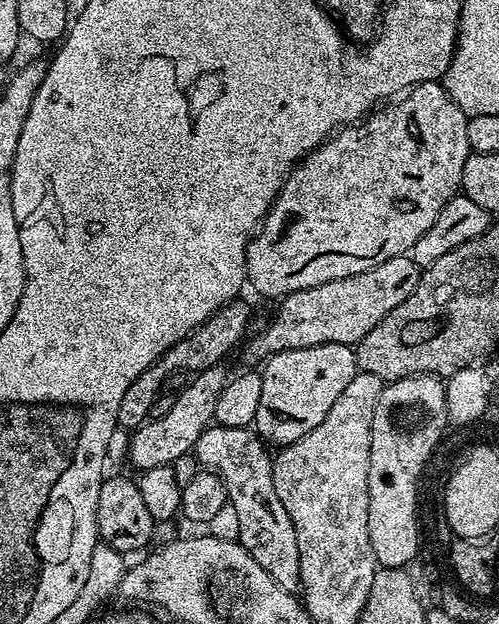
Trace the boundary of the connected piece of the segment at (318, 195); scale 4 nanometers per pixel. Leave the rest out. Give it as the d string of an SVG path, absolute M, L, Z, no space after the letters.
M427 81L408 90L395 103L385 104L369 113L363 123L355 127L341 128L324 144L313 149L285 179L284 186L280 188L280 193L276 196L276 202L268 208L267 215L260 222L258 232L248 243L247 284L253 285L264 297L283 299L294 291L318 287L334 279L346 279L350 275L364 273L378 263L386 263L386 259L405 256L412 250L414 243L418 243L418 239L422 239L422 235L430 231L430 223L438 219L438 211L442 211L442 207L446 207L449 199L461 192L462 167L466 167L466 159L471 150L470 141L467 138L468 120L468 114L462 111L462 107L458 107L458 103L454 103L454 99L450 99L450 95L444 90L440 81Z

